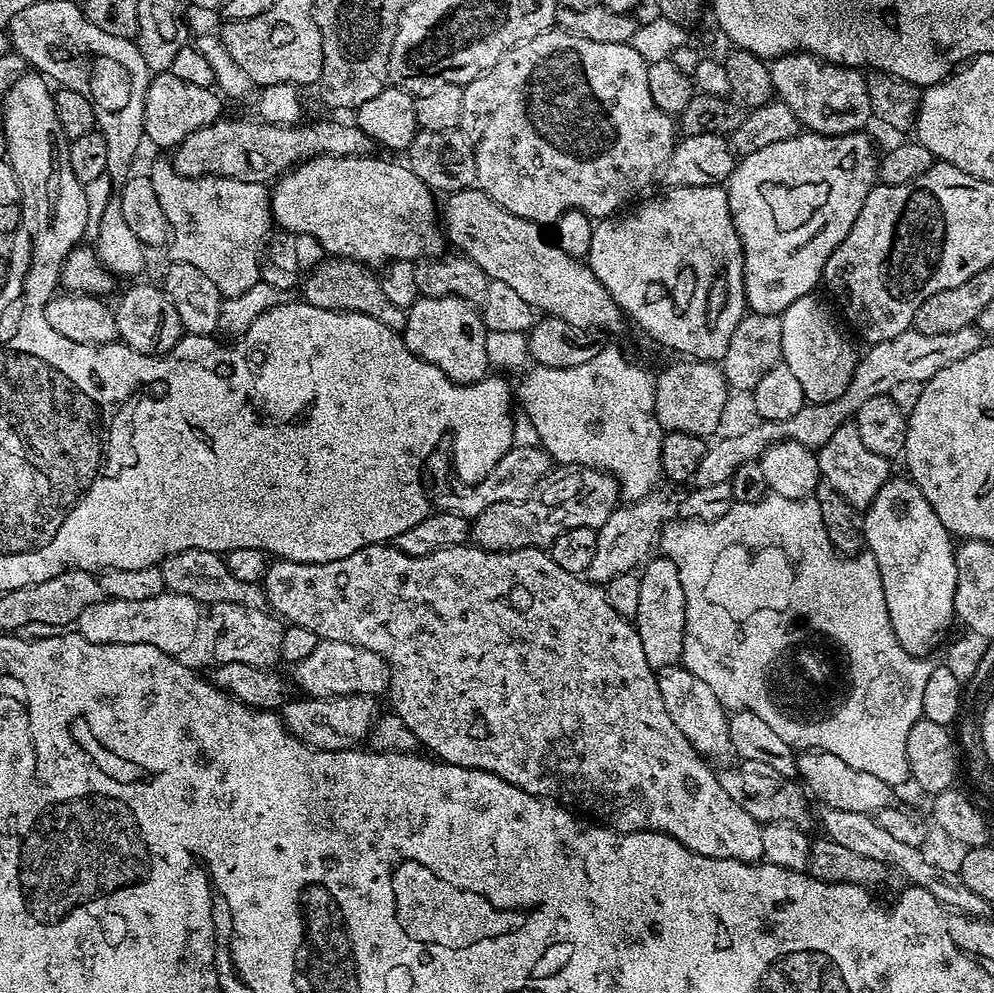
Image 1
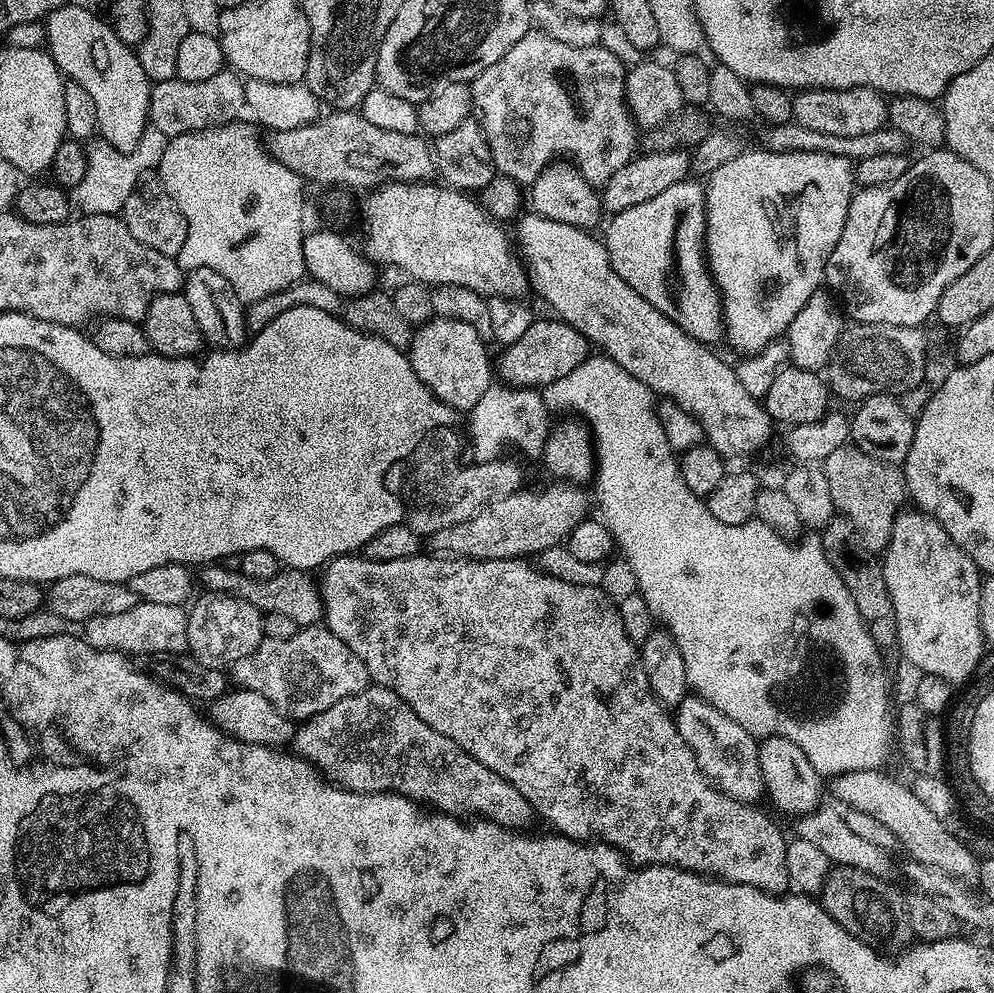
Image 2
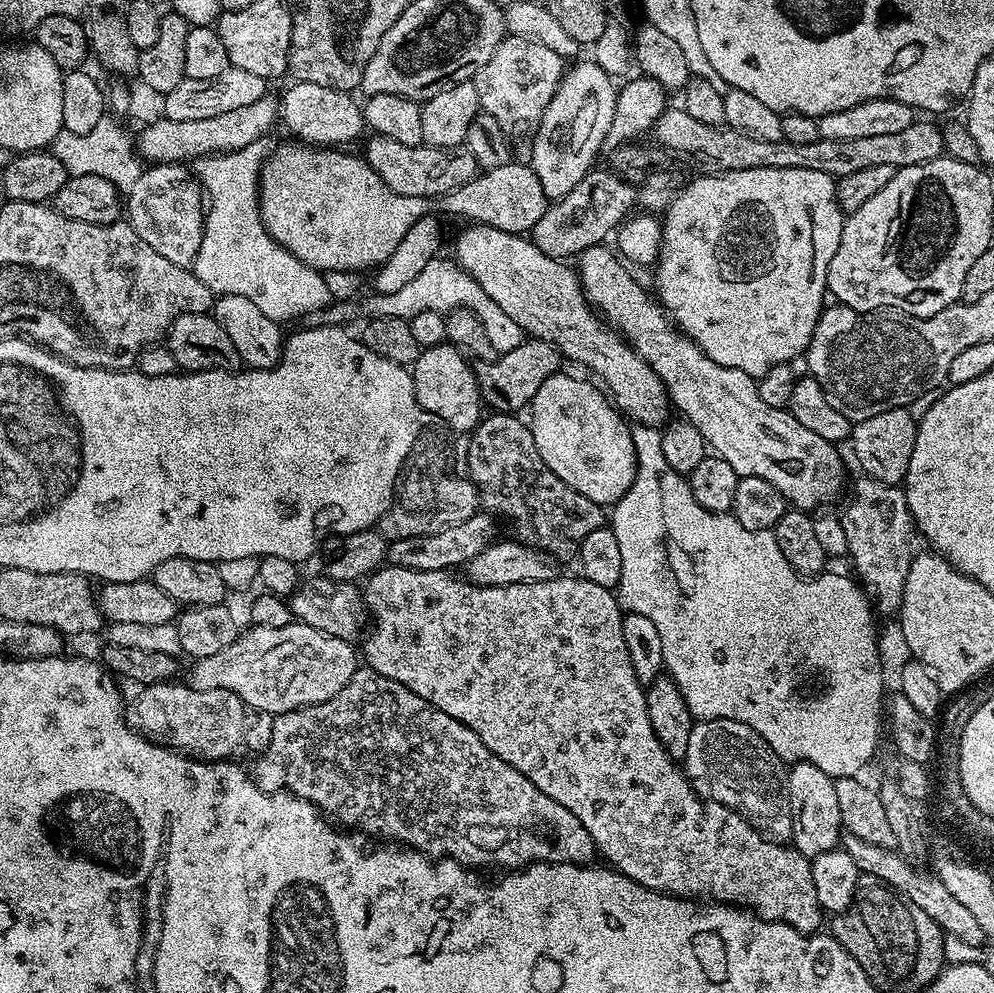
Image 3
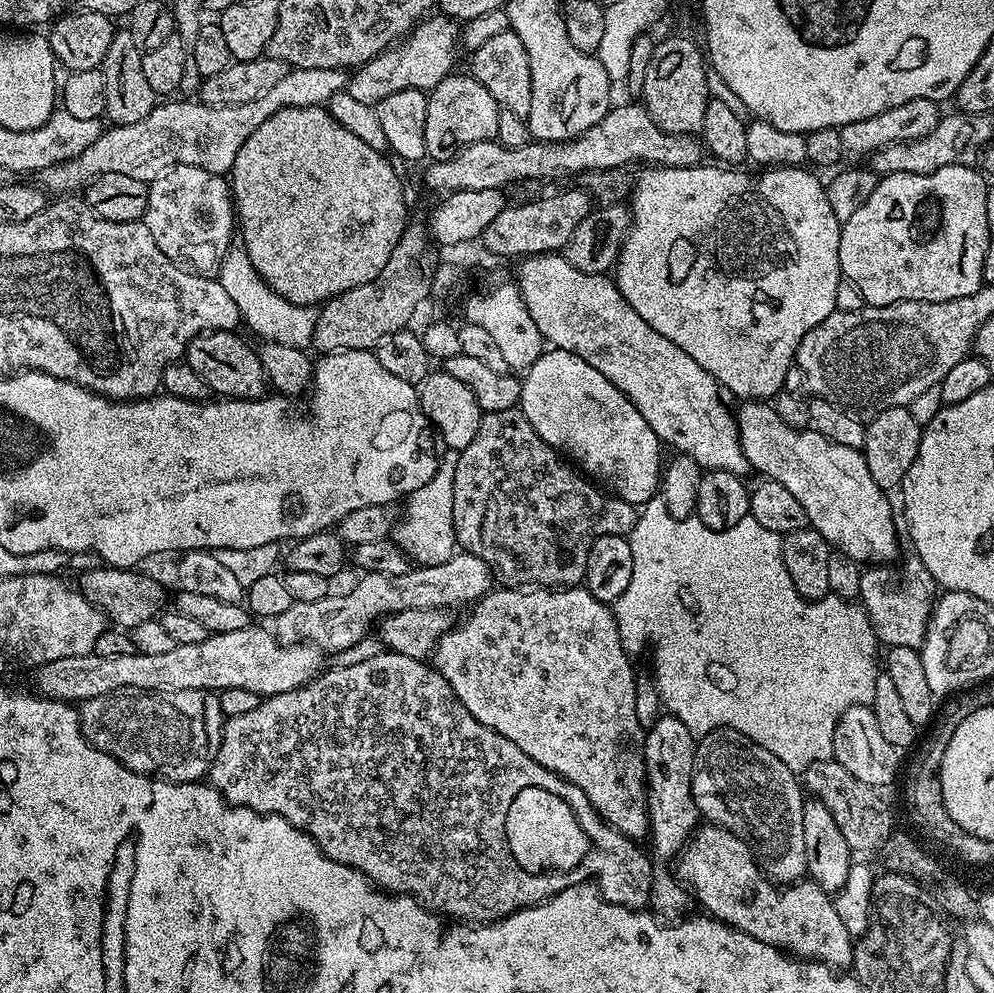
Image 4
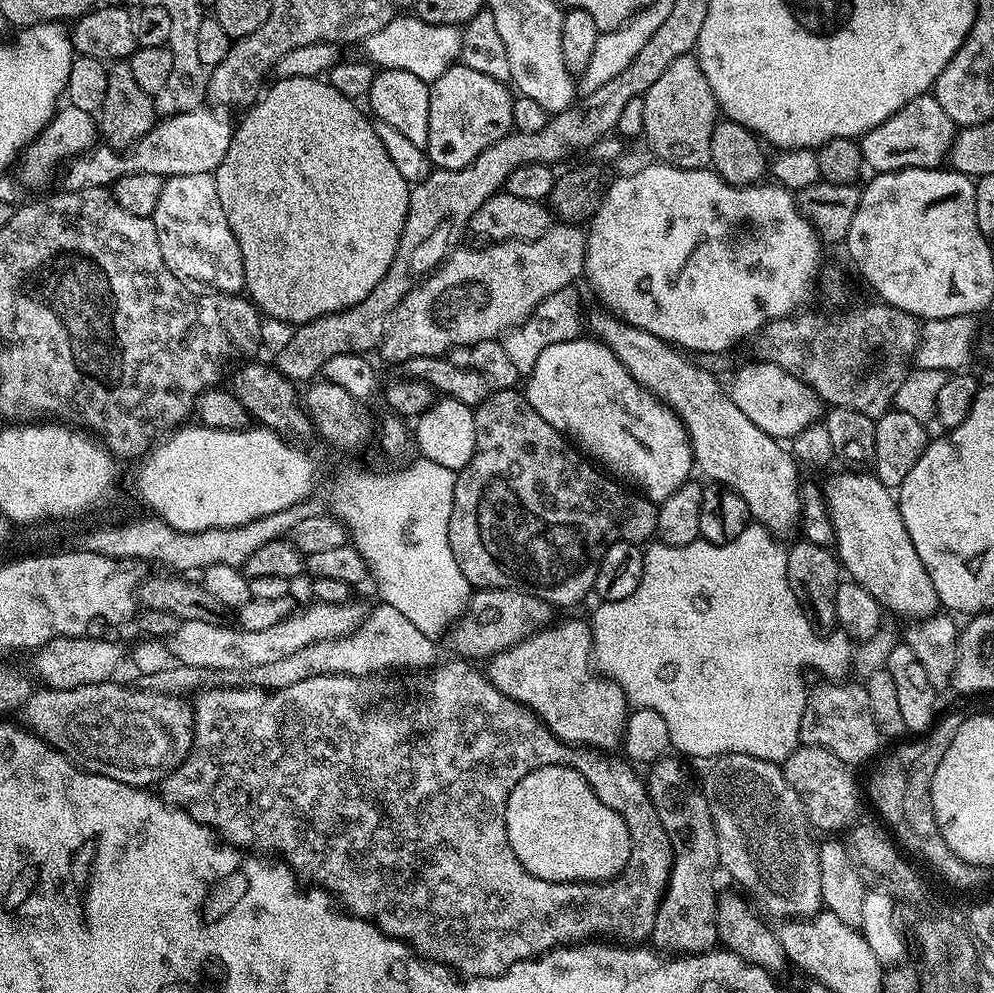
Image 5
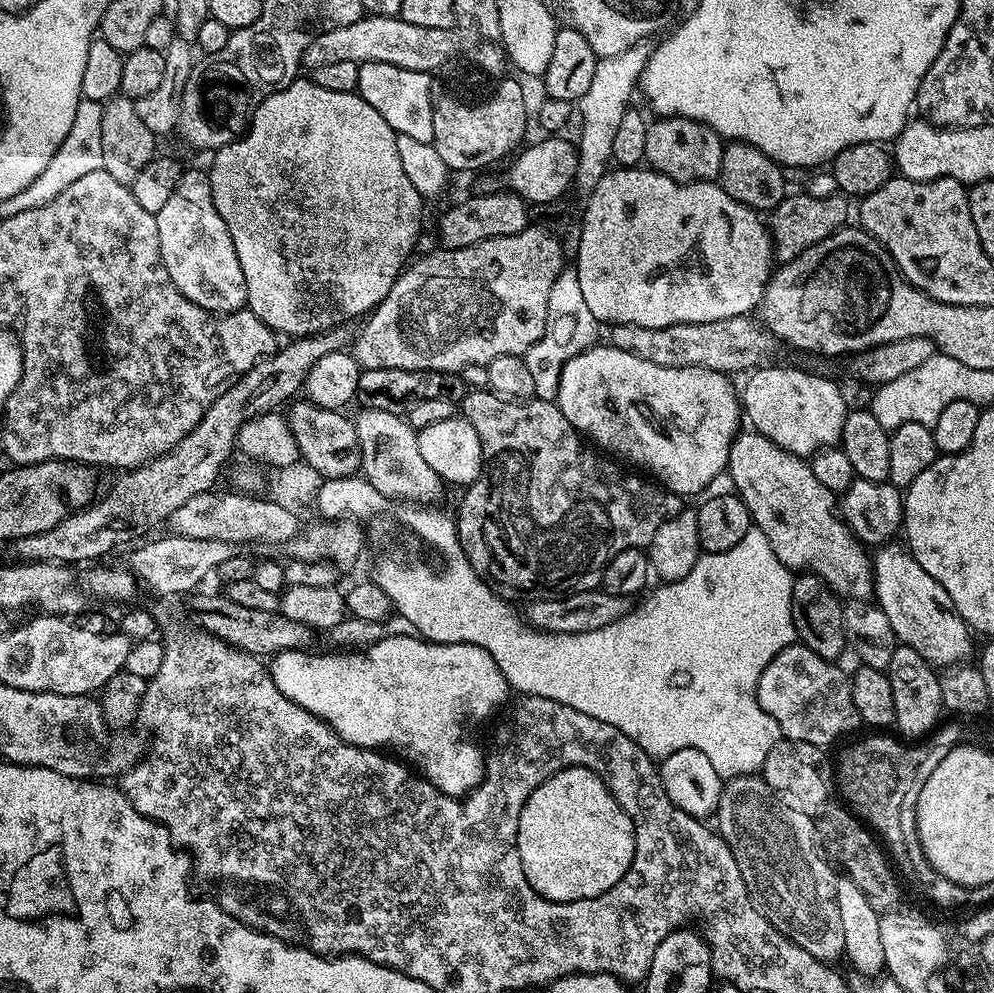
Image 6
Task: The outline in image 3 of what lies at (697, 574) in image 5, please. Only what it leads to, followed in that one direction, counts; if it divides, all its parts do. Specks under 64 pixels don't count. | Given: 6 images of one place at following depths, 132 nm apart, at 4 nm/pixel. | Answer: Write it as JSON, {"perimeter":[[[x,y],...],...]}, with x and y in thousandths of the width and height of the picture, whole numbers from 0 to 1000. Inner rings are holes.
{"perimeter":[[[640,429],[636,431],[636,440],[638,441],[638,453],[640,454],[640,480],[634,489],[634,493],[630,493],[630,497],[626,497],[626,502],[622,507],[615,509],[614,512],[614,531],[618,542],[622,542],[622,550],[626,557],[626,582],[622,589],[622,603],[631,615],[638,618],[646,618],[650,622],[655,622],[658,631],[662,633],[663,640],[666,641],[666,655],[668,656],[668,671],[671,680],[682,691],[682,695],[686,695],[686,703],[690,703],[690,711],[694,715],[694,719],[700,725],[741,725],[751,731],[755,731],[761,738],[770,745],[775,751],[775,755],[781,761],[790,767],[808,767],[823,771],[823,775],[827,775],[831,780],[844,783],[846,781],[866,780],[865,776],[872,771],[877,765],[877,760],[881,757],[881,744],[885,741],[885,729],[887,733],[887,702],[889,697],[889,677],[885,674],[885,653],[881,650],[881,628],[877,625],[879,621],[879,612],[875,607],[874,601],[871,599],[868,591],[856,579],[844,580],[841,576],[830,574],[823,580],[804,580],[795,570],[795,566],[791,566],[791,562],[787,562],[787,554],[783,554],[783,546],[780,539],[776,535],[760,536],[759,534],[751,534],[751,530],[742,527],[739,520],[735,518],[725,518],[710,514],[710,510],[702,510],[702,502],[698,502],[698,497],[694,493],[691,482],[683,479],[675,469],[670,465],[670,457],[666,457],[666,441],[664,440],[665,432],[660,429]]]}

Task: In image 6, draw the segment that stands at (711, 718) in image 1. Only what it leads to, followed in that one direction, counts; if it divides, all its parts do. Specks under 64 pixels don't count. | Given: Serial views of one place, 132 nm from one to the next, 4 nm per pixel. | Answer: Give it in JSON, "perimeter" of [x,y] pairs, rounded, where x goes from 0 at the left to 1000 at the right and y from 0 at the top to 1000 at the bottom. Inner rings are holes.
{"perimeter":[[[758,779],[738,781],[729,789],[720,813],[718,834],[737,857],[738,867],[742,868],[742,876],[746,876],[751,896],[766,920],[788,943],[807,953],[807,957],[819,961],[819,965],[830,969],[841,969],[841,966],[846,966],[849,963],[849,946],[847,924],[843,920],[841,907],[843,882],[823,849],[821,826],[808,813],[786,808],[773,795],[768,780]]]}

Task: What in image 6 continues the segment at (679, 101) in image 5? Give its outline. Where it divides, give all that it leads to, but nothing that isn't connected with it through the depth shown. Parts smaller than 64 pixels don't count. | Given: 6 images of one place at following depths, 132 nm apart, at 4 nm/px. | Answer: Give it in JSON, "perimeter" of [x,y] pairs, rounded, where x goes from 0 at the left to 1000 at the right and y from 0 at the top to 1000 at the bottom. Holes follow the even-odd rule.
{"perimeter":[[[670,117],[652,125],[648,160],[656,172],[665,173],[683,185],[716,183],[726,171],[728,147],[729,142],[714,127],[694,119]]]}

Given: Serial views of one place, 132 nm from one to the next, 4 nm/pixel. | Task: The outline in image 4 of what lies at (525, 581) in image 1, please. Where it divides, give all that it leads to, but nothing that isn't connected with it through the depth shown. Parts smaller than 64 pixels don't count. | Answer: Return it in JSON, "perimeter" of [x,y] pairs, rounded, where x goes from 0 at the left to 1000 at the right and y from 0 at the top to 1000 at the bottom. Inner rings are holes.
{"perimeter":[[[580,590],[578,592],[541,592],[524,594],[522,592],[500,591],[498,594],[486,600],[474,609],[471,621],[460,627],[448,640],[443,641],[437,658],[437,672],[440,677],[449,683],[449,687],[457,695],[459,702],[493,735],[505,739],[505,743],[513,743],[525,759],[537,763],[549,775],[553,775],[564,787],[572,785],[590,805],[596,809],[596,814],[616,834],[625,838],[624,842],[637,848],[644,848],[653,841],[652,833],[652,804],[650,801],[650,787],[652,776],[648,770],[648,739],[650,734],[642,727],[642,718],[638,715],[638,703],[640,702],[641,678],[636,678],[634,659],[626,651],[622,630],[620,629],[619,615],[613,609],[608,608],[598,598],[594,598],[591,592]],[[708,833],[697,841],[694,849],[684,859],[678,878],[698,903],[699,909],[705,910],[709,914],[705,915],[715,925],[724,926],[743,939],[755,941],[755,945],[763,945],[763,949],[771,949],[806,967],[820,967],[822,971],[830,971],[838,977],[856,976],[859,944],[851,937],[851,933],[847,933],[847,924],[843,924],[838,903],[829,898],[827,892],[820,890],[816,884],[803,886],[792,892],[782,892],[769,881],[751,848],[746,848],[729,834]]]}

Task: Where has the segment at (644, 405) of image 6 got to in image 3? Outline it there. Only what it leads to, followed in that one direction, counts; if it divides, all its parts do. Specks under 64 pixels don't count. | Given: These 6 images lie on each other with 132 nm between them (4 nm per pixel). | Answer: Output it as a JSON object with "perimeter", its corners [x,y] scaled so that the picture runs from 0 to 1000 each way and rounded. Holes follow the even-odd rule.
{"perimeter":[[[564,373],[549,381],[549,385],[541,389],[541,397],[537,397],[533,408],[537,449],[541,449],[545,465],[549,465],[569,489],[581,493],[581,497],[599,508],[618,509],[634,493],[640,480],[636,431],[603,390],[600,392],[592,383],[570,379],[569,375]]]}

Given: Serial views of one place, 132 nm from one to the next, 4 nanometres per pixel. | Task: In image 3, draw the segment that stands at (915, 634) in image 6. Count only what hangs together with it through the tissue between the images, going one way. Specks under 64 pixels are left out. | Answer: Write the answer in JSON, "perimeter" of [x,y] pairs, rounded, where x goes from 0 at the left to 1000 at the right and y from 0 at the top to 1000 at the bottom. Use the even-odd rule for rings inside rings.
{"perimeter":[[[600,246],[596,250],[590,251],[589,254],[584,255],[581,259],[581,265],[584,265],[584,270],[581,269],[581,277],[584,279],[584,287],[588,289],[588,293],[592,299],[593,306],[596,307],[597,311],[611,325],[615,326],[629,342],[635,346],[636,350],[640,355],[645,359],[659,373],[660,376],[664,379],[664,384],[668,386],[668,391],[672,394],[672,400],[674,402],[674,407],[677,412],[680,411],[685,420],[689,423],[693,423],[698,429],[702,429],[702,433],[706,437],[708,444],[712,446],[713,452],[719,458],[730,461],[730,465],[734,465],[734,469],[738,469],[740,476],[746,479],[762,479],[763,481],[771,481],[771,485],[775,485],[775,489],[779,489],[784,493],[793,503],[794,509],[801,514],[821,514],[826,510],[833,510],[836,504],[841,504],[845,499],[845,494],[850,494],[851,483],[849,487],[849,463],[845,460],[845,451],[842,448],[836,447],[831,441],[826,441],[823,437],[819,437],[819,433],[815,433],[811,429],[807,429],[807,425],[803,425],[803,421],[799,421],[794,417],[793,414],[787,411],[780,411],[775,409],[772,405],[767,405],[767,397],[763,397],[763,386],[755,378],[751,377],[746,373],[738,373],[734,369],[726,369],[722,365],[718,365],[713,361],[713,359],[706,353],[704,349],[694,341],[693,338],[689,338],[683,330],[679,329],[677,323],[674,321],[671,314],[664,309],[663,305],[654,297],[653,291],[652,294],[631,274],[628,269],[630,269],[629,263],[625,261],[623,257],[615,249],[609,248],[608,246]]]}

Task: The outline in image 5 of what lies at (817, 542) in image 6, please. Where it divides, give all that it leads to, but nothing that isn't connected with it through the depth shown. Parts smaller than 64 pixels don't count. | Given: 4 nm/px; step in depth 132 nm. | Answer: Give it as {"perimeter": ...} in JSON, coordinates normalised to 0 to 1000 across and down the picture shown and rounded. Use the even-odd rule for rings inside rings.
{"perimeter":[[[611,312],[603,313],[593,318],[591,315],[591,333],[593,330],[593,335],[619,356],[647,391],[679,415],[692,434],[699,470],[703,474],[705,471],[713,484],[738,492],[751,506],[753,519],[760,527],[785,542],[792,536],[800,537],[805,527],[807,482],[796,454],[780,439],[763,433],[713,372],[704,370],[699,362],[666,340],[634,328]]]}

